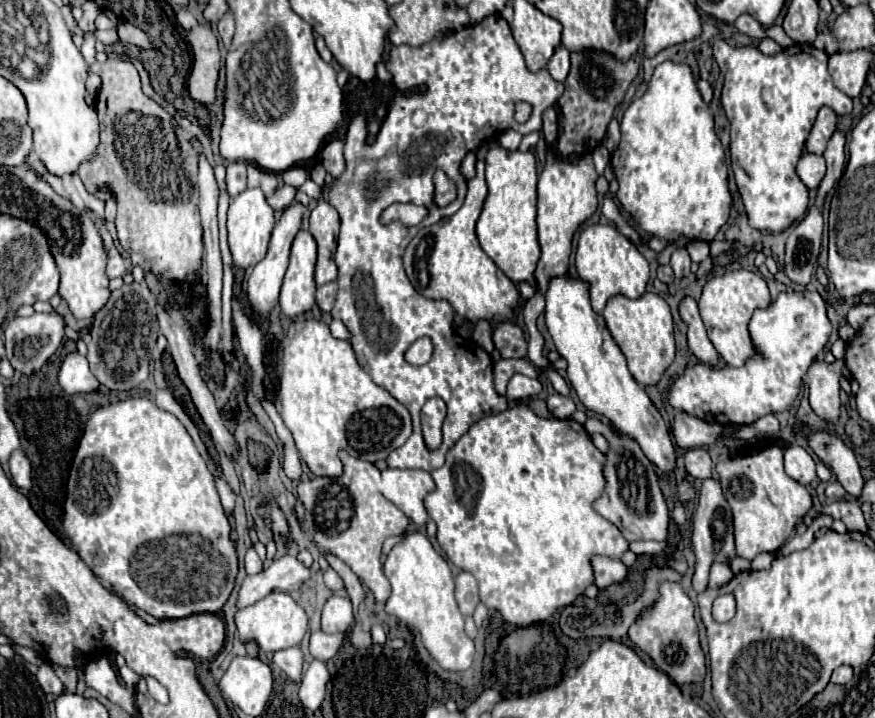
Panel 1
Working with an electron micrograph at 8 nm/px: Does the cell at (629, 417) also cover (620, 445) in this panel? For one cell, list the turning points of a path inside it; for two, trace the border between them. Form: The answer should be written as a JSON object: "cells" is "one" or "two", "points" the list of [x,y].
{"cells":"two","points":[[589,414],[600,416],[619,434],[633,438],[641,447],[643,454],[656,466],[656,469],[658,469],[659,474],[662,476]]}

